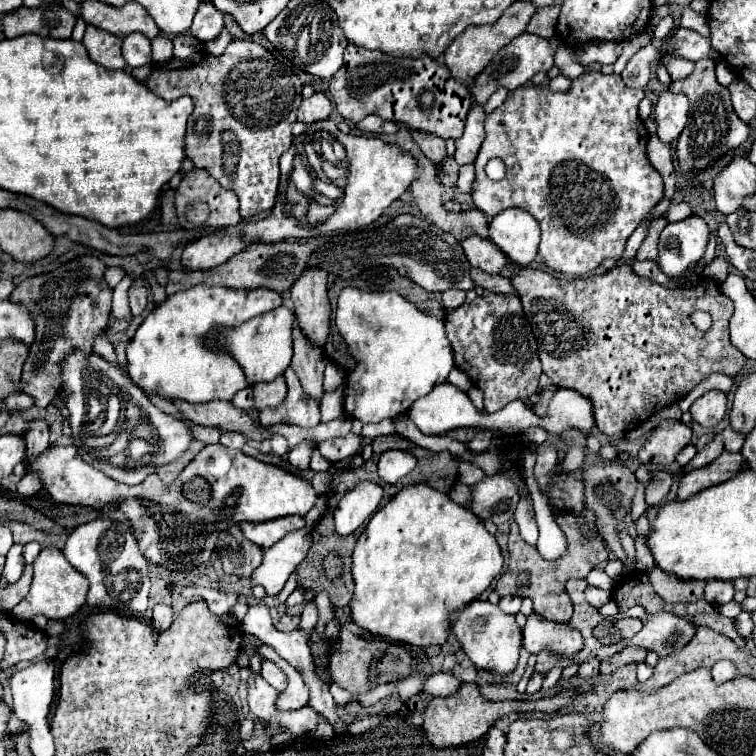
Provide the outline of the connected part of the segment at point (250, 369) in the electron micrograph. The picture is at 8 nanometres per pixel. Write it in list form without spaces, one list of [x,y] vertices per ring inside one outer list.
[[[280,306],[272,312],[260,314],[252,320],[244,322],[242,326],[238,326],[234,330],[224,330],[224,334],[218,334],[218,342],[220,344],[224,342],[228,352],[238,360],[238,364],[242,366],[250,386],[254,386],[258,382],[272,382],[274,378],[284,374],[284,370],[290,366],[292,320],[294,320],[294,312],[286,306]]]

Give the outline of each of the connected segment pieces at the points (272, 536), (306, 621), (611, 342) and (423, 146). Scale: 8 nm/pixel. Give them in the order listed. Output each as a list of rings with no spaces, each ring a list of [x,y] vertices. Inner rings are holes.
[[[284,516],[284,518],[274,518],[272,522],[240,522],[238,524],[242,534],[252,540],[258,546],[270,548],[272,544],[276,544],[280,538],[284,538],[288,532],[298,530],[304,526],[304,518],[302,516]]]
[[[308,602],[302,610],[302,616],[300,616],[300,630],[302,632],[314,632],[316,618],[318,618],[318,610],[316,610],[314,602]]]
[[[508,260],[508,266],[512,268],[510,282],[522,300],[524,314],[538,340],[538,356],[544,374],[552,380],[552,384],[572,388],[586,396],[594,406],[596,426],[610,438],[622,438],[656,410],[678,402],[698,382],[702,382],[706,374],[722,372],[736,376],[746,364],[744,354],[740,354],[730,342],[728,320],[734,306],[728,296],[720,294],[718,282],[706,282],[702,278],[694,286],[666,288],[650,278],[634,274],[628,262],[620,262],[606,274],[574,280],[560,280],[544,270],[520,268],[512,260]],[[698,310],[712,316],[712,326],[706,332],[692,324],[692,314]]]
[[[412,130],[412,138],[420,144],[420,150],[434,162],[440,164],[446,156],[446,148],[444,148],[444,140],[436,138],[434,134],[422,134],[418,130]]]

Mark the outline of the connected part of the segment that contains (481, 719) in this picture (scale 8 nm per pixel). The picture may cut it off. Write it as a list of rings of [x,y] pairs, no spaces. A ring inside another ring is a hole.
[[[462,684],[462,688],[448,696],[448,698],[432,698],[426,706],[426,712],[424,712],[424,732],[428,736],[428,740],[434,744],[434,746],[440,746],[440,748],[446,748],[446,746],[462,746],[462,744],[468,744],[468,742],[474,742],[474,740],[480,740],[490,728],[492,724],[500,718],[500,716],[506,716],[506,714],[512,714],[512,712],[546,712],[546,714],[556,714],[566,702],[570,702],[574,696],[578,696],[580,692],[578,690],[558,690],[554,696],[548,696],[548,698],[540,698],[540,700],[524,700],[524,702],[516,702],[516,700],[504,700],[504,702],[492,702],[492,700],[486,700],[482,694],[480,694],[480,686],[478,684]]]

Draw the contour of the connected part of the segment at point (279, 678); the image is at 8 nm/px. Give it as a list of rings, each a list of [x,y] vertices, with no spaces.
[[[264,660],[260,672],[262,672],[262,676],[266,678],[266,682],[276,688],[276,692],[282,692],[282,690],[286,688],[286,674],[284,674],[274,662]]]

